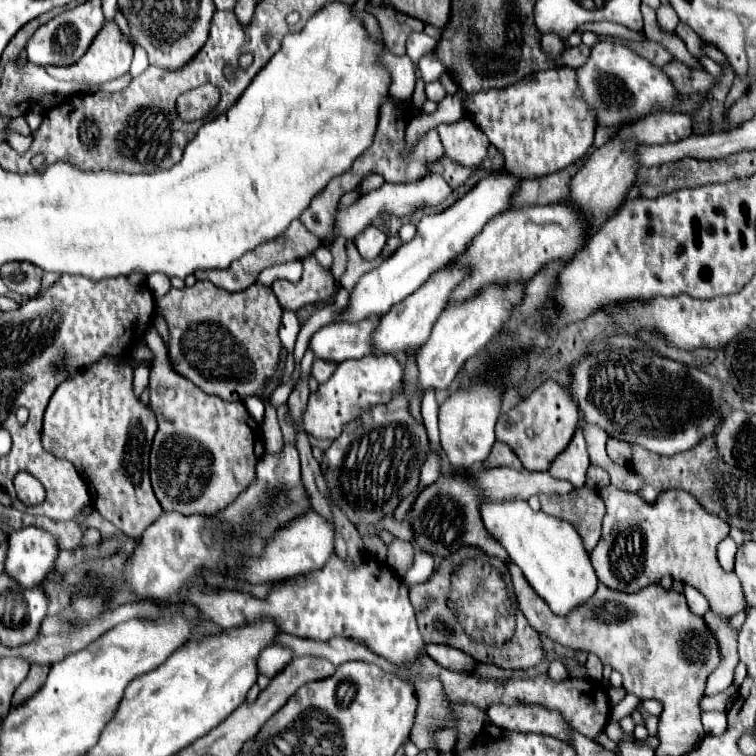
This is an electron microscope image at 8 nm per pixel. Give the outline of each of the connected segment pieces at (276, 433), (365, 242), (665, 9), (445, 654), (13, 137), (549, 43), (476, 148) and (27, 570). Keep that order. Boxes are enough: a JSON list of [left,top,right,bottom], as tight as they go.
[[262,398,284,454],[354,226,388,260],[656,4,680,32],[426,644,476,670],[8,134,32,154],[542,34,564,56],[436,118,486,166],[4,526,56,588]]

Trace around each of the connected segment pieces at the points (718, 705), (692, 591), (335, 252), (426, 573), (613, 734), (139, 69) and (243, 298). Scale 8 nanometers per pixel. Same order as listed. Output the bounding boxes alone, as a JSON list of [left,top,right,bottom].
[[702,684,736,712],[684,586,710,618],[330,237,347,281],[404,552,434,586],[604,721,635,742],[130,46,148,76],[156,280,282,400]]

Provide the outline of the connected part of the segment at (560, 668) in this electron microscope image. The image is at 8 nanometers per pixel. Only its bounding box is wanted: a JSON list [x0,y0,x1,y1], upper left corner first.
[548,660,568,680]

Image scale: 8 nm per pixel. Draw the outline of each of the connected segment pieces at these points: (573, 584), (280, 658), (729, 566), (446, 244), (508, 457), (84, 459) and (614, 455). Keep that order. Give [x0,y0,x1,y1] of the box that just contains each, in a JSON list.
[[480,502,596,616],[256,646,292,678],[718,536,738,572],[336,174,518,322],[484,442,524,470],[42,354,164,540],[608,438,630,464]]

